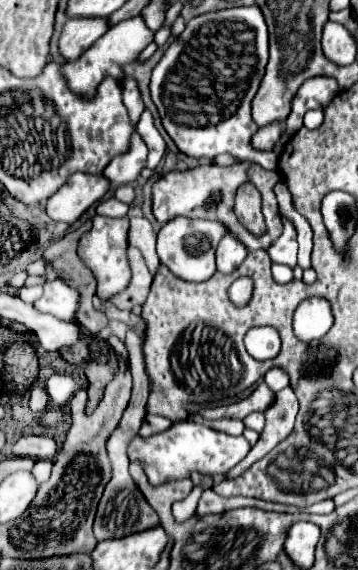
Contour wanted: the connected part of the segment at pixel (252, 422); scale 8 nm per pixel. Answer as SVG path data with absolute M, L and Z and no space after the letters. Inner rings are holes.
M251 413L251 415L247 415L243 419L243 423L245 423L247 429L253 429L253 431L259 433L263 429L263 425L265 425L265 417L263 417L263 413Z

